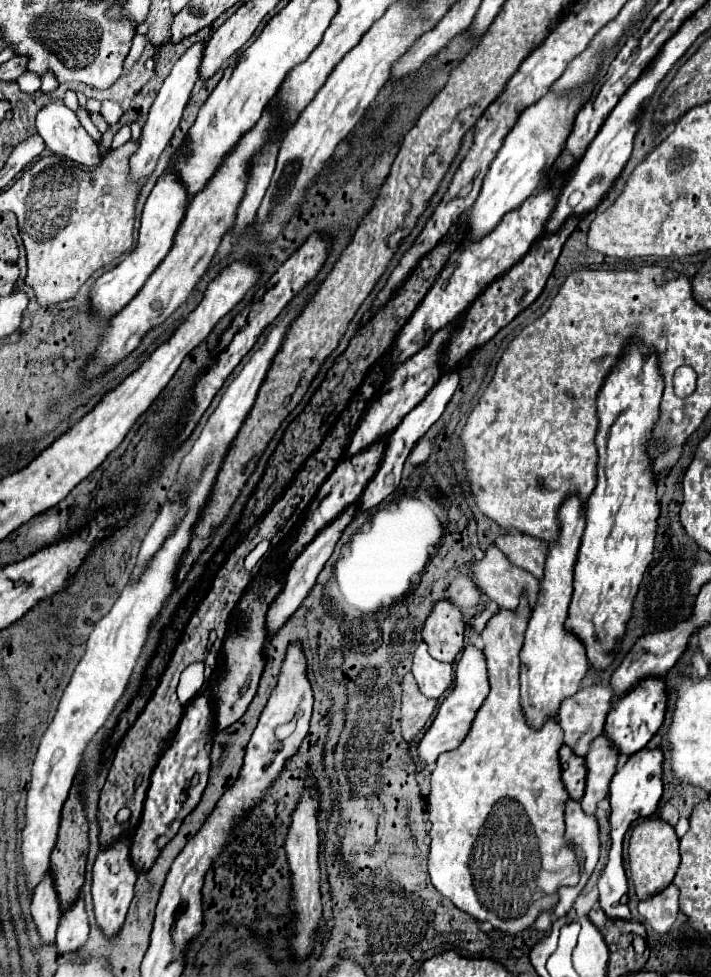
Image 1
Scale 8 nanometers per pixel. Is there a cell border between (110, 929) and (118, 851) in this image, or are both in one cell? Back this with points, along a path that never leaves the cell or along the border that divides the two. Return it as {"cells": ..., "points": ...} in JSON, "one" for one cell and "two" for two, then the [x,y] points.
{"cells":"one","points":[[111,916],[109,909],[104,891],[102,859]]}

